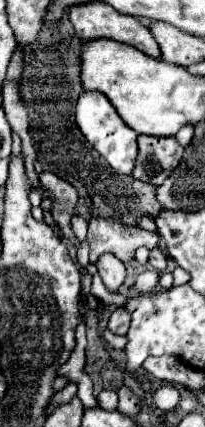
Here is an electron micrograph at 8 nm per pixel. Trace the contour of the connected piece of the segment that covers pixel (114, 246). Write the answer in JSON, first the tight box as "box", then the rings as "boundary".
{"box":[87,218,159,264],"boundary":[[[91,218],[87,242],[91,246],[91,262],[95,264],[101,254],[111,252],[125,264],[141,246],[159,248],[159,236],[143,228],[125,228],[113,218]]]}

